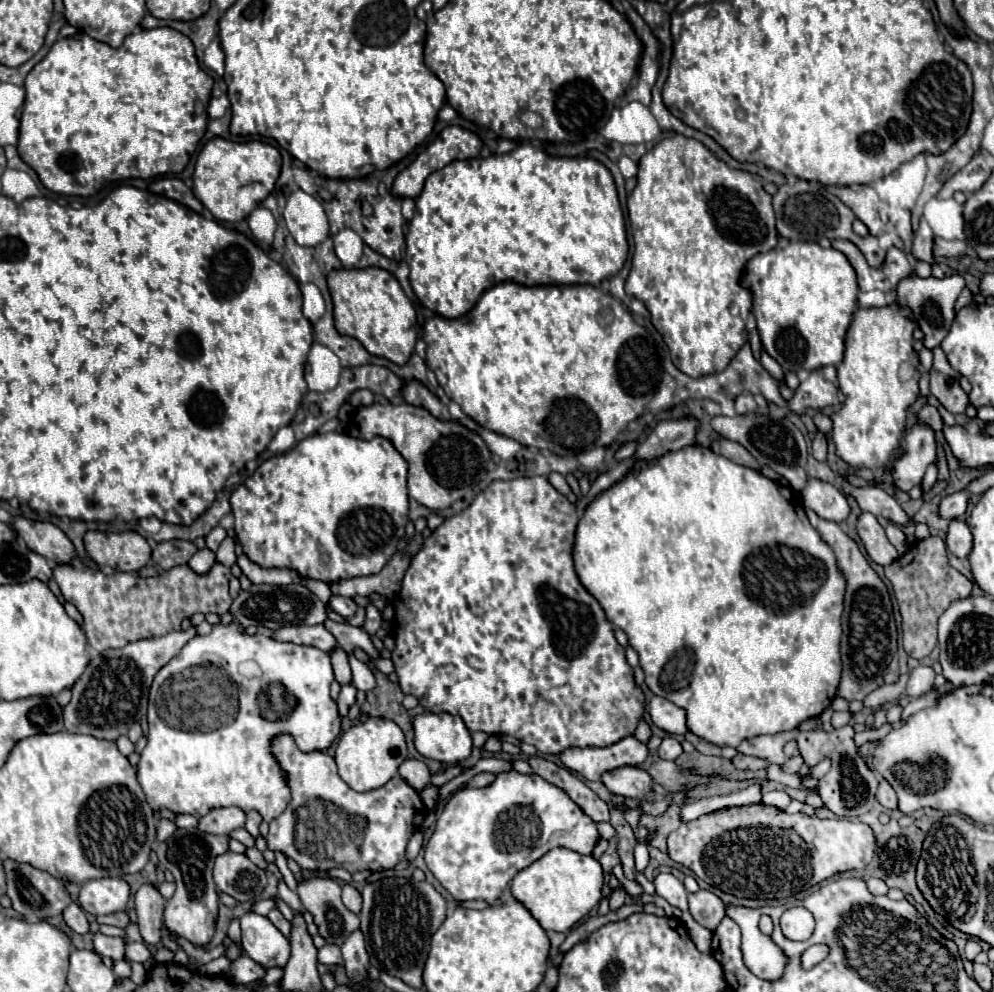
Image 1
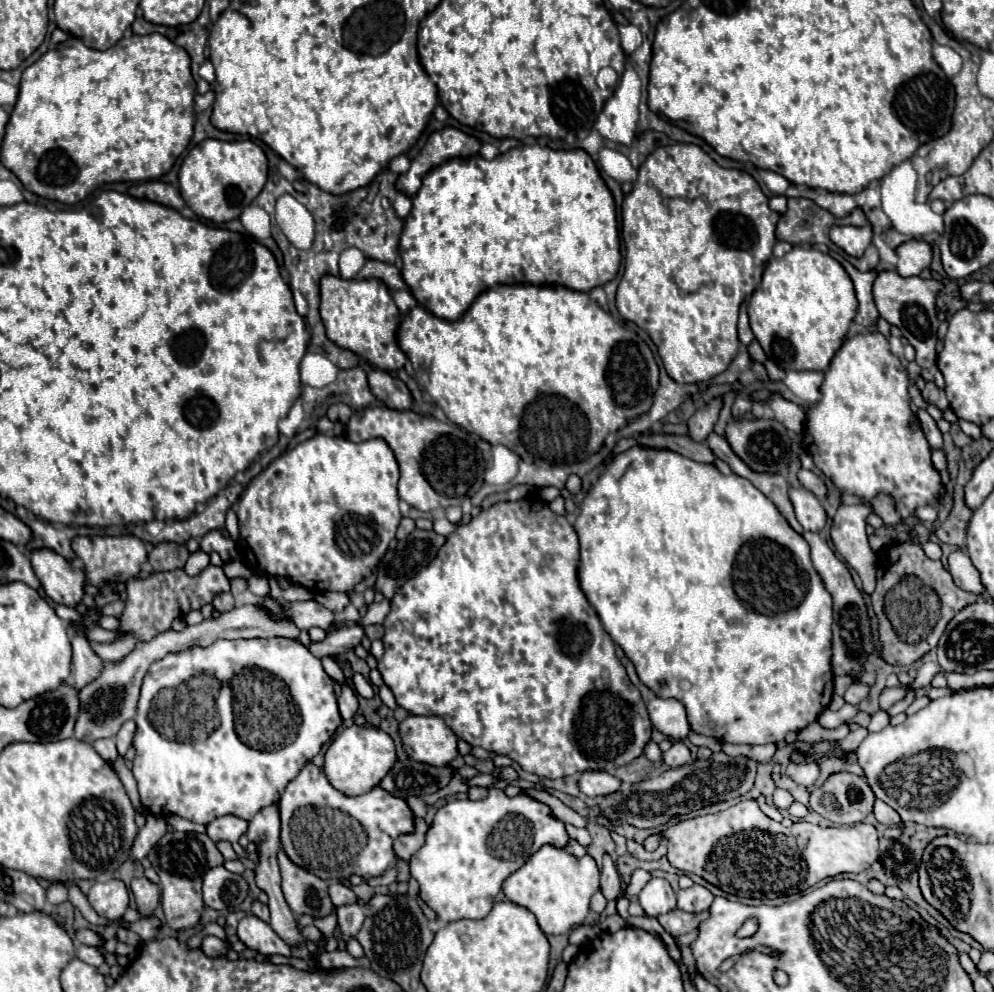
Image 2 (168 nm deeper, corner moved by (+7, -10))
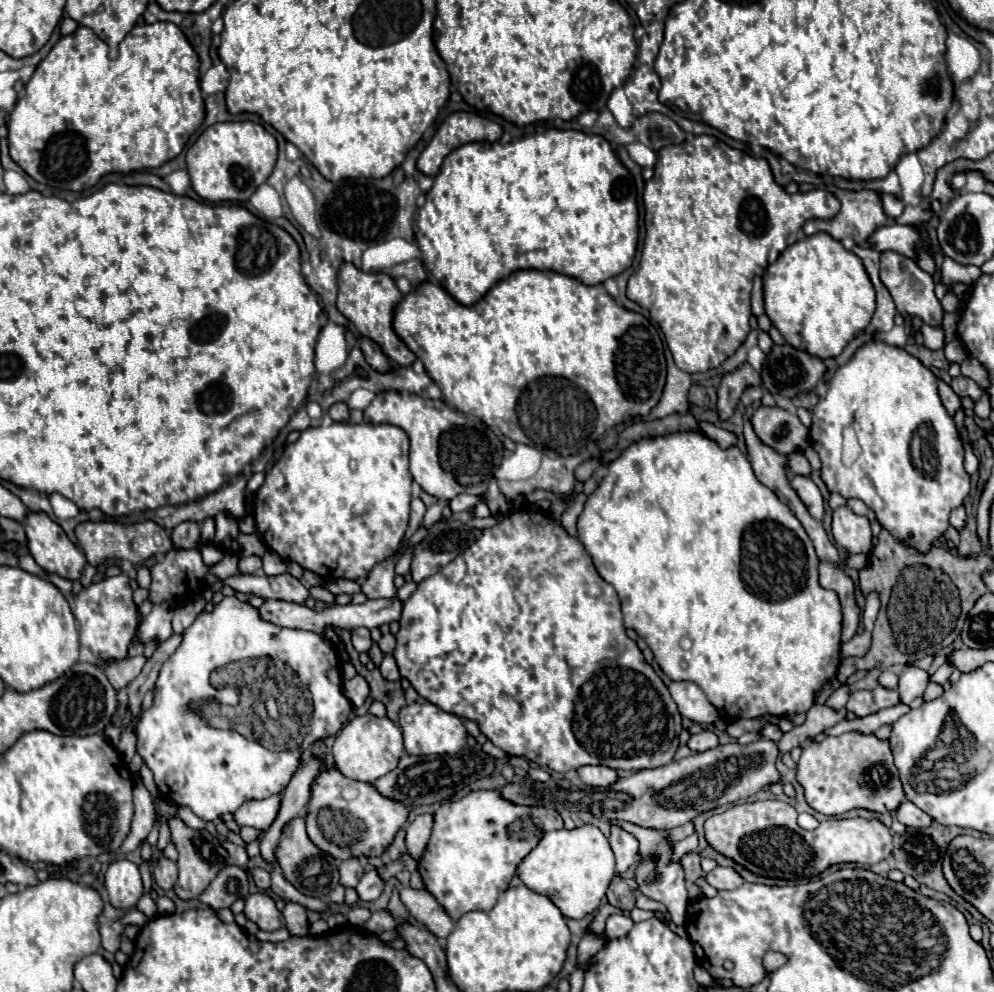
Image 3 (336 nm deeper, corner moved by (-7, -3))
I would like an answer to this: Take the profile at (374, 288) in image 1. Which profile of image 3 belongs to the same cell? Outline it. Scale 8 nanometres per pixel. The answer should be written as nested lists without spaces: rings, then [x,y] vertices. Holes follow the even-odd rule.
[[[342,264],[338,271],[338,310],[342,316],[346,316],[356,330],[374,340],[382,352],[398,366],[412,366],[416,360],[414,352],[398,338],[398,334],[392,328],[394,320],[394,308],[402,300],[402,292],[398,290],[394,278],[390,278],[384,272],[362,272],[354,264]]]

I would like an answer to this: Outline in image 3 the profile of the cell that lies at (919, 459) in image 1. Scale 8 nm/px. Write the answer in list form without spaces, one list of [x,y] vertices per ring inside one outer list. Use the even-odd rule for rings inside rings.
[[[942,380],[938,382],[938,394],[940,394],[940,400],[944,404],[944,408],[950,412],[950,416],[956,414],[956,410],[960,408],[960,398],[952,392],[952,388],[948,384],[944,384]]]

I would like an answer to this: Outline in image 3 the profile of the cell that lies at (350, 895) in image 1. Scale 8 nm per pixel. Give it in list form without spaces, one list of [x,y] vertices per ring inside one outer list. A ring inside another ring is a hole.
[[[356,858],[344,860],[340,864],[340,884],[344,888],[356,888],[358,880],[362,878],[362,874],[364,874],[364,868],[362,868],[362,864]]]

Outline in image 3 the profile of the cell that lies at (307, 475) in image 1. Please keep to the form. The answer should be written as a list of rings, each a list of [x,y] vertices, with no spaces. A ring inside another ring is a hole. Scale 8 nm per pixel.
[[[334,422],[332,426],[324,428],[308,428],[300,434],[300,438],[290,444],[280,460],[274,464],[274,468],[266,474],[266,482],[260,486],[260,490],[256,492],[256,504],[254,504],[254,518],[256,518],[256,528],[258,534],[262,536],[264,544],[274,550],[276,554],[280,554],[282,560],[286,562],[298,562],[304,570],[310,570],[318,576],[322,576],[324,580],[338,580],[338,578],[346,578],[346,580],[358,580],[358,578],[366,578],[370,568],[374,568],[374,564],[380,564],[382,560],[390,558],[398,546],[400,540],[406,534],[408,528],[408,520],[410,520],[410,484],[412,484],[412,476],[408,470],[408,436],[404,434],[402,428],[396,428],[392,424],[342,424],[342,422]]]

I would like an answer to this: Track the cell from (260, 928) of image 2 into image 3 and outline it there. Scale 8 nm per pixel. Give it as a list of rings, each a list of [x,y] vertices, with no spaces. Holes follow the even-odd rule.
[[[250,894],[246,898],[246,908],[244,908],[244,916],[248,920],[252,920],[260,930],[280,930],[284,926],[284,918],[278,912],[274,900],[266,894]]]

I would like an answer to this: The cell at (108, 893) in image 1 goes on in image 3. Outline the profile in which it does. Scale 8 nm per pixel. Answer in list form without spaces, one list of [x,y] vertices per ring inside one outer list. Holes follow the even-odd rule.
[[[118,860],[110,864],[104,874],[104,886],[114,908],[134,908],[142,896],[142,878],[138,866],[128,860]]]

